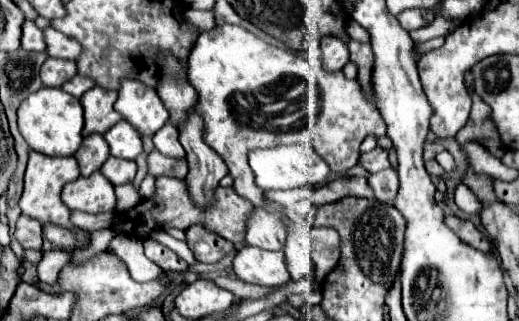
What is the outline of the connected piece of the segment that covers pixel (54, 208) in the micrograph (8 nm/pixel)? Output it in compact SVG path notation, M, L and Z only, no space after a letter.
M30 152L30 160L28 160L28 166L26 166L26 176L24 176L24 192L22 192L22 198L20 198L22 214L38 220L40 224L52 222L56 226L68 226L68 230L76 230L76 234L88 236L86 230L74 228L70 224L70 208L66 208L66 204L60 200L62 186L66 182L76 180L78 176L80 176L80 170L78 170L78 162L76 162L74 156L50 158L50 156L44 156L40 152Z

